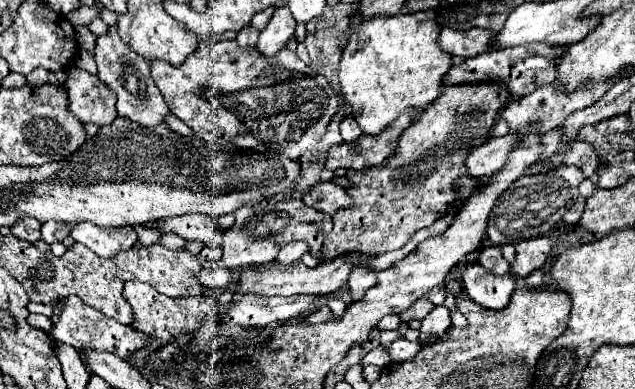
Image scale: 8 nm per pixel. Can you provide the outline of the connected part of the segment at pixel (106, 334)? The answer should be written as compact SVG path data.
M76 295L64 299L64 309L60 313L58 323L54 323L52 335L58 341L64 341L68 345L72 345L74 349L98 349L98 351L108 351L118 355L120 359L130 359L132 353L140 351L144 345L150 343L148 335L134 331L130 325L120 325L114 319L108 319L106 315L102 315L100 311L92 309L90 305L86 305L84 301L80 301Z

